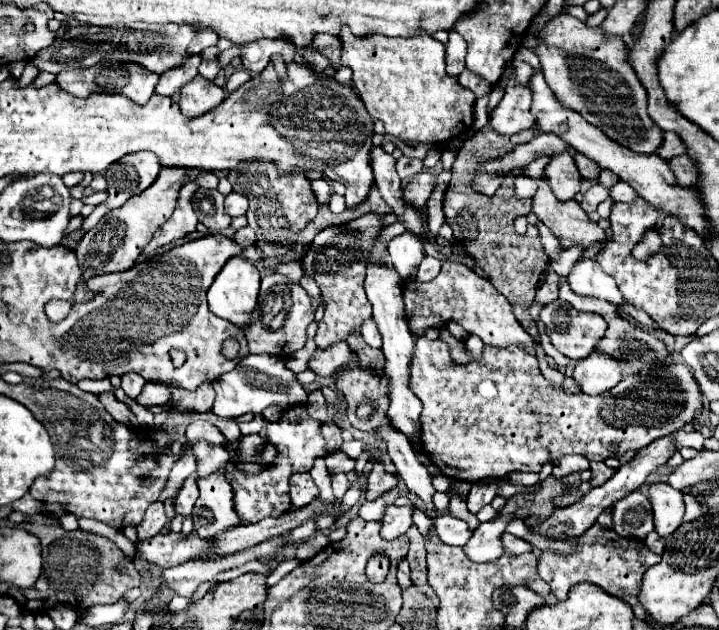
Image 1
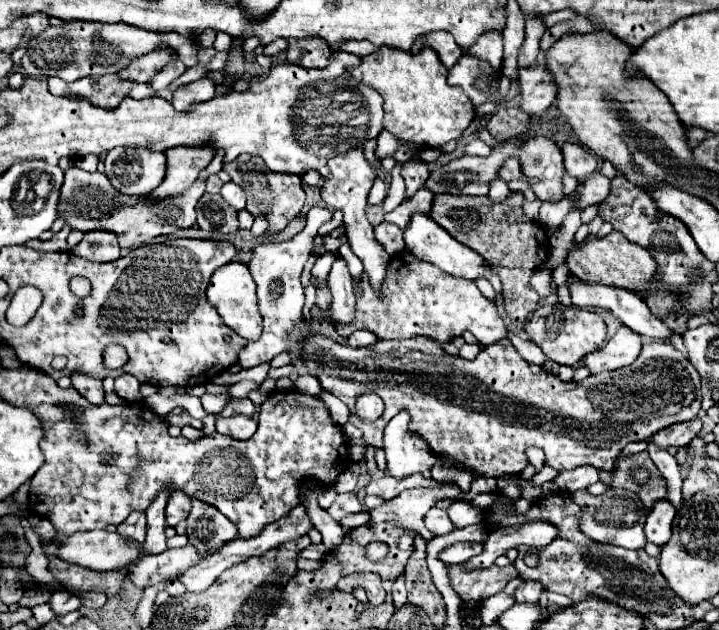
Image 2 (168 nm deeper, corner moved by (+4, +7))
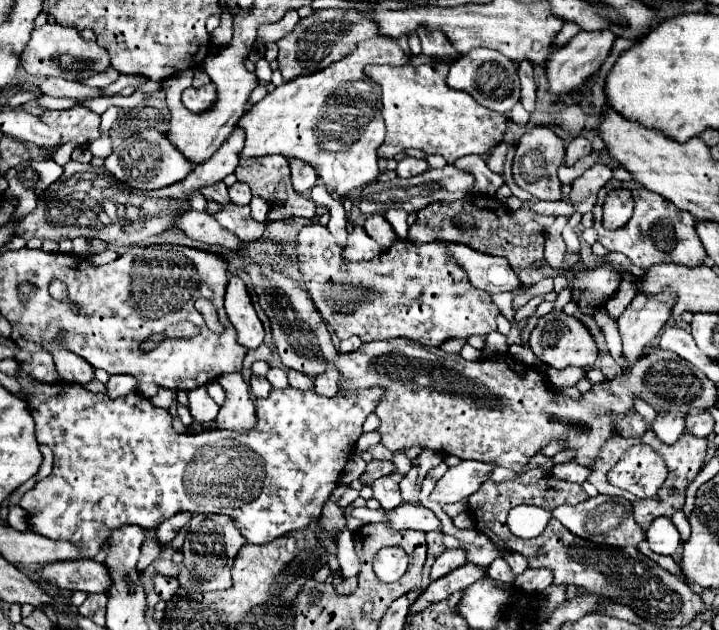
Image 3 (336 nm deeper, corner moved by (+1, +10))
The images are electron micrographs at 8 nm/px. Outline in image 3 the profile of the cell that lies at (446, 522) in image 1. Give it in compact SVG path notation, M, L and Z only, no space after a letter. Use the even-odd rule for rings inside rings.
M399 505L397 509L393 511L387 511L385 513L385 521L389 529L395 529L395 531L423 531L423 533L429 533L429 531L435 531L441 527L441 521L437 519L437 515L425 507L413 507L413 505Z

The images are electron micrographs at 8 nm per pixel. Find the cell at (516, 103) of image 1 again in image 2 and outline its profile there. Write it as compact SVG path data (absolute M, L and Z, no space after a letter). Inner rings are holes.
M546 66L518 70L518 108L530 116L538 116L550 108L556 98L552 74Z

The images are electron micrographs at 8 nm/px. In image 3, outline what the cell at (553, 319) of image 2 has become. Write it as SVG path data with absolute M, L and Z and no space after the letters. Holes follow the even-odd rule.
M557 309L539 319L537 327L531 331L529 347L539 361L543 361L543 363L547 363L549 367L555 367L555 369L565 369L569 365L591 369L597 355L599 355L595 341L591 337L591 333L583 327L583 323L577 321L575 317L569 317L561 311L557 311Z

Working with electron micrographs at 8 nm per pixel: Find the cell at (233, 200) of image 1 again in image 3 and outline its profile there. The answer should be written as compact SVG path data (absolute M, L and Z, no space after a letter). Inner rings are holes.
M235 183L229 187L229 197L235 205L249 205L251 201L251 189L245 183Z

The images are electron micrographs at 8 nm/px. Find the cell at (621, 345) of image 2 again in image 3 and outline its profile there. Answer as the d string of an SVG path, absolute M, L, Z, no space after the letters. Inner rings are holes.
M669 287L659 293L639 291L635 295L635 299L617 319L617 325L621 327L623 353L627 361L635 363L641 357L643 349L653 343L653 339L669 321L675 303L677 293Z

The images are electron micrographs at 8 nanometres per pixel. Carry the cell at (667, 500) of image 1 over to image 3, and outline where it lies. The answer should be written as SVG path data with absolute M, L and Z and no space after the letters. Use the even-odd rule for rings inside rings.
M655 519L651 523L651 529L647 529L647 541L651 551L659 553L659 555L675 555L681 539L679 533L675 529L675 525L671 523L671 519Z

